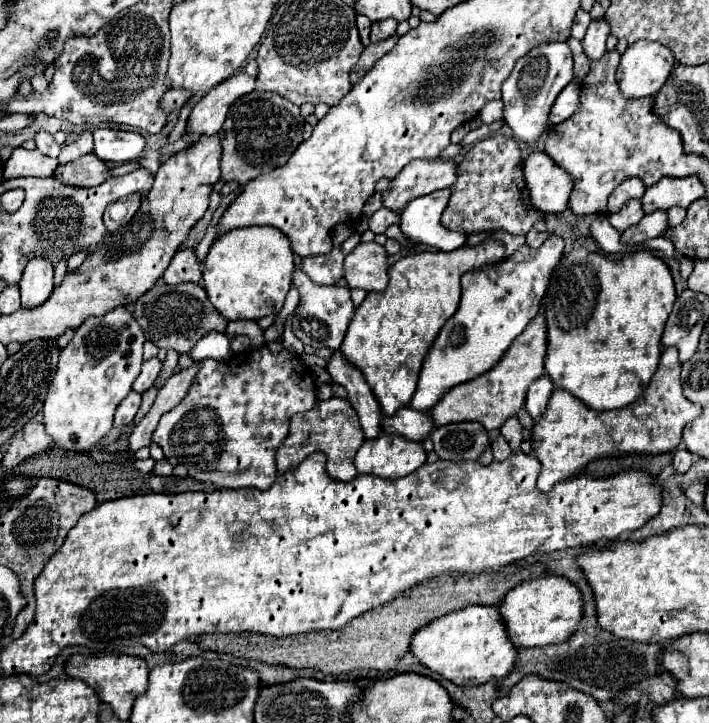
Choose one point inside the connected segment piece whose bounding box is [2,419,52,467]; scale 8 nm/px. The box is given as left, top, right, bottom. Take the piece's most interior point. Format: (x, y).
(31, 439)

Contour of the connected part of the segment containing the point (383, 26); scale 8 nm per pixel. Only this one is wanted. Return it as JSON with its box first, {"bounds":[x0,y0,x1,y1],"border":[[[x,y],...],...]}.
{"bounds":[370,19,398,43],"border":[[[384,19],[384,21],[372,23],[372,33],[370,33],[372,43],[378,43],[378,41],[388,39],[390,35],[394,35],[396,33],[396,27],[398,27],[398,21],[396,19]]]}

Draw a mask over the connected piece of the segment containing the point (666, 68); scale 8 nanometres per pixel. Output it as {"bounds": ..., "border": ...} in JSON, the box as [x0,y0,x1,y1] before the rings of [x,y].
{"bounds":[616,41,674,97],"border":[[[640,41],[628,45],[622,55],[616,79],[626,97],[650,97],[660,91],[674,69],[674,55],[656,41]]]}

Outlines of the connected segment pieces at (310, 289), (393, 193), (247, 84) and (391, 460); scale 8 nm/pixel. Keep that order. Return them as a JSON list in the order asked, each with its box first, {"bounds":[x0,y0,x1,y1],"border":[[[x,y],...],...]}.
[{"bounds":[292,269,354,349],"border":[[[300,269],[294,271],[292,283],[296,285],[298,293],[300,293],[300,303],[298,309],[292,317],[292,331],[294,335],[308,347],[314,349],[338,349],[342,345],[342,339],[346,335],[346,327],[354,315],[354,305],[350,299],[350,289],[342,287],[342,285],[332,285],[332,287],[324,287],[318,283],[312,283]]]},{"bounds":[382,159,456,213],"border":[[[416,159],[408,163],[400,175],[390,181],[388,191],[382,193],[382,203],[398,213],[414,199],[430,195],[438,189],[452,187],[456,181],[456,163],[452,159]]]},{"bounds":[186,73,254,147],"border":[[[238,73],[232,79],[226,79],[208,95],[204,95],[192,109],[186,125],[186,141],[188,147],[194,145],[202,135],[216,135],[226,119],[230,105],[244,93],[254,89],[254,77],[246,73]]]},{"bounds":[354,431,426,479],"border":[[[382,431],[376,439],[364,441],[354,463],[358,473],[372,473],[382,479],[400,479],[426,463],[426,451],[422,443],[408,443],[408,439],[400,439],[400,435],[388,435]]]}]

